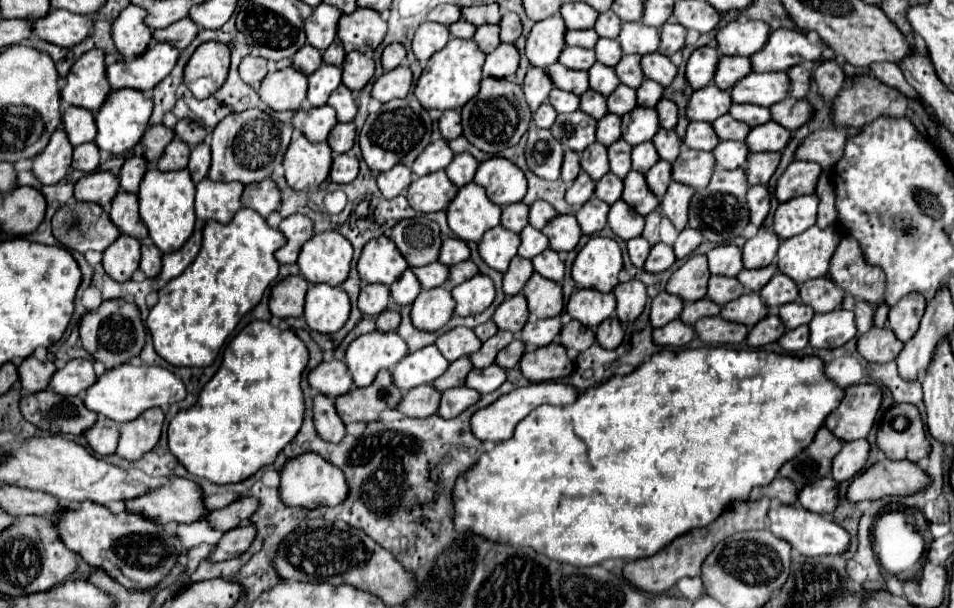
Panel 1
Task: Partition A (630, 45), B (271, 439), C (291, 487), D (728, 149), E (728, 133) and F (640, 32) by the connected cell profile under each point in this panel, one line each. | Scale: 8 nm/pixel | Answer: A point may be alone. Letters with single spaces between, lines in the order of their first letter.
A F
B
C
D
E

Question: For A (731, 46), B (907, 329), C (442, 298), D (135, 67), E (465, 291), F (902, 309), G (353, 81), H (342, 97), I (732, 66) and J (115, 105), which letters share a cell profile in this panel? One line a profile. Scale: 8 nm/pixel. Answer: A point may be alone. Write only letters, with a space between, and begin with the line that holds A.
A
B F
C
D
E
G
H
I
J

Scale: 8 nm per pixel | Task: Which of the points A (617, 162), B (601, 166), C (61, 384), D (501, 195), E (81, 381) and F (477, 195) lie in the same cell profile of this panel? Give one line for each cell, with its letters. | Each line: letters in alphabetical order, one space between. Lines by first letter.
A
B
C E
D
F

